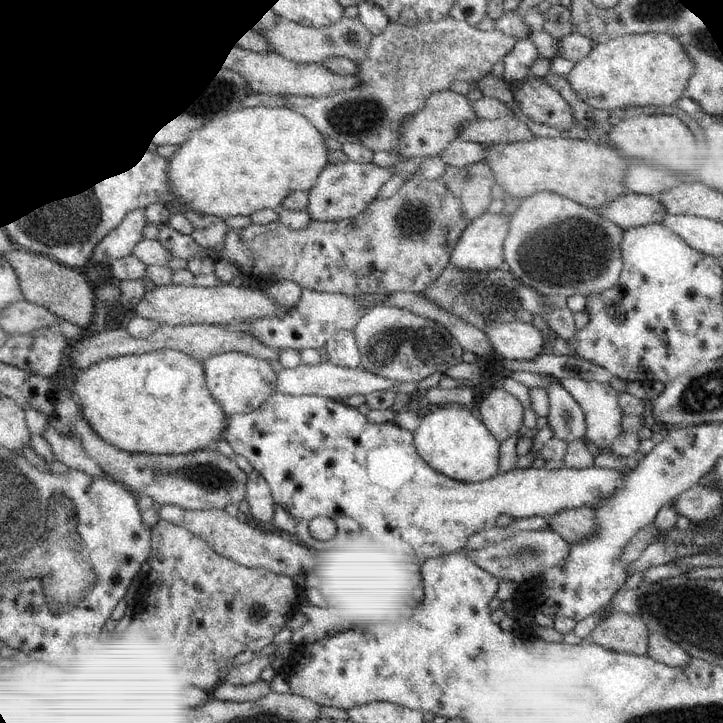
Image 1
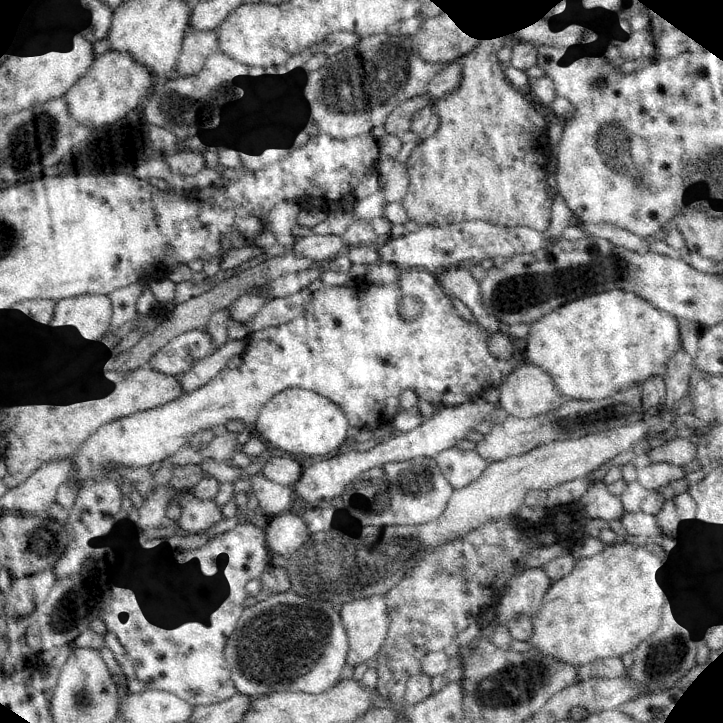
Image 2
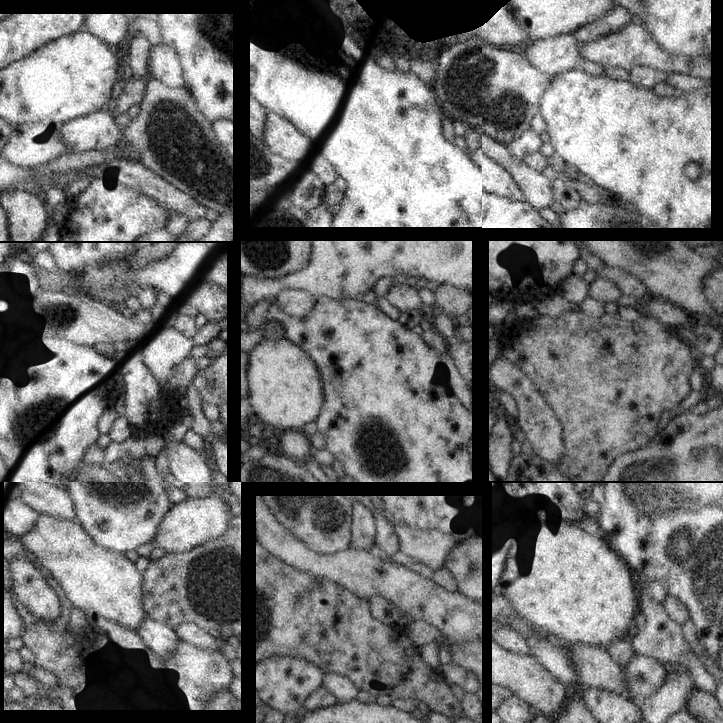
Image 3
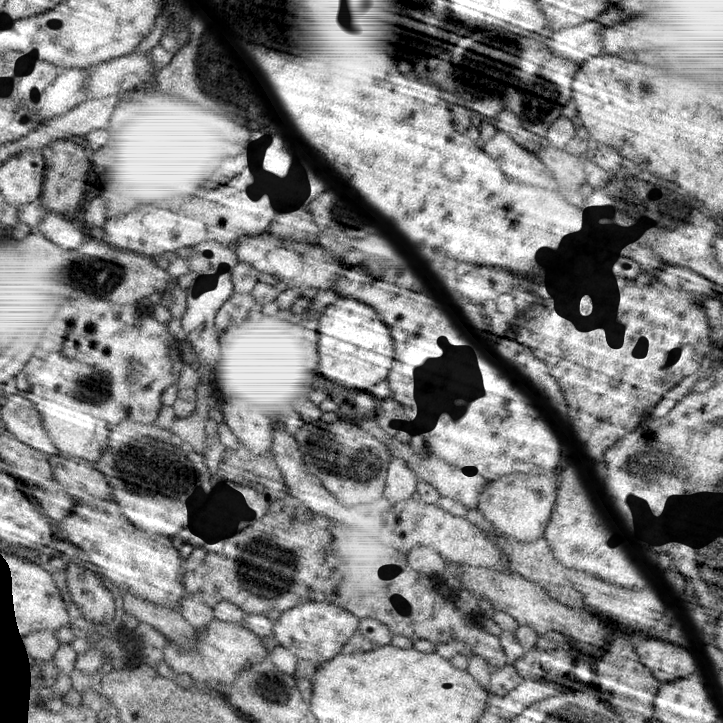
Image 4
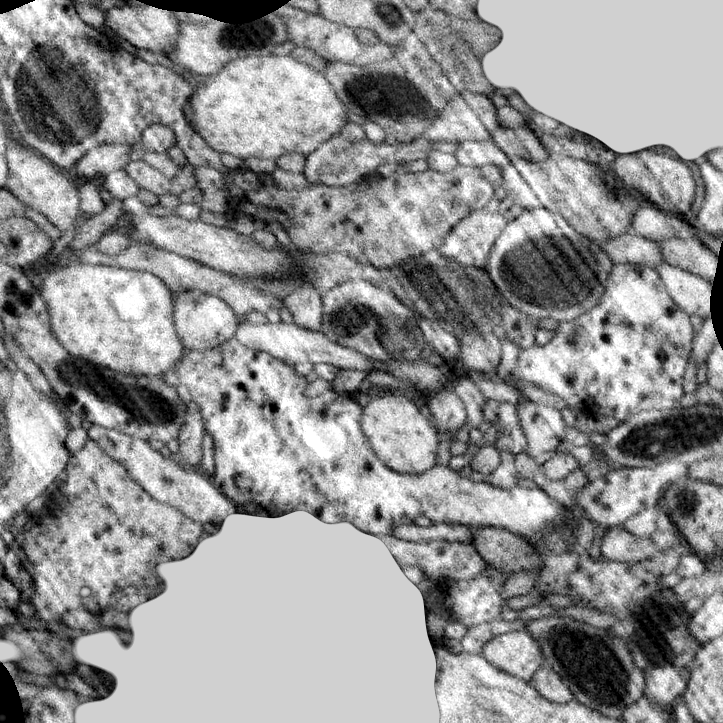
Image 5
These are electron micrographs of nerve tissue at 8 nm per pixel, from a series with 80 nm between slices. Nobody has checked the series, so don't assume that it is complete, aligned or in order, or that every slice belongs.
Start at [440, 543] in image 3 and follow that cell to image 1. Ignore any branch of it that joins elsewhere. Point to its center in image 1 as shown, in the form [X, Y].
[337, 382]

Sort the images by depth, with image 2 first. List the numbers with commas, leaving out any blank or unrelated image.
2, 5, 1, 4, 3

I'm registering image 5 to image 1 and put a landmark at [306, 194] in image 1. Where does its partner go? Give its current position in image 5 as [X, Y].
[308, 153]

